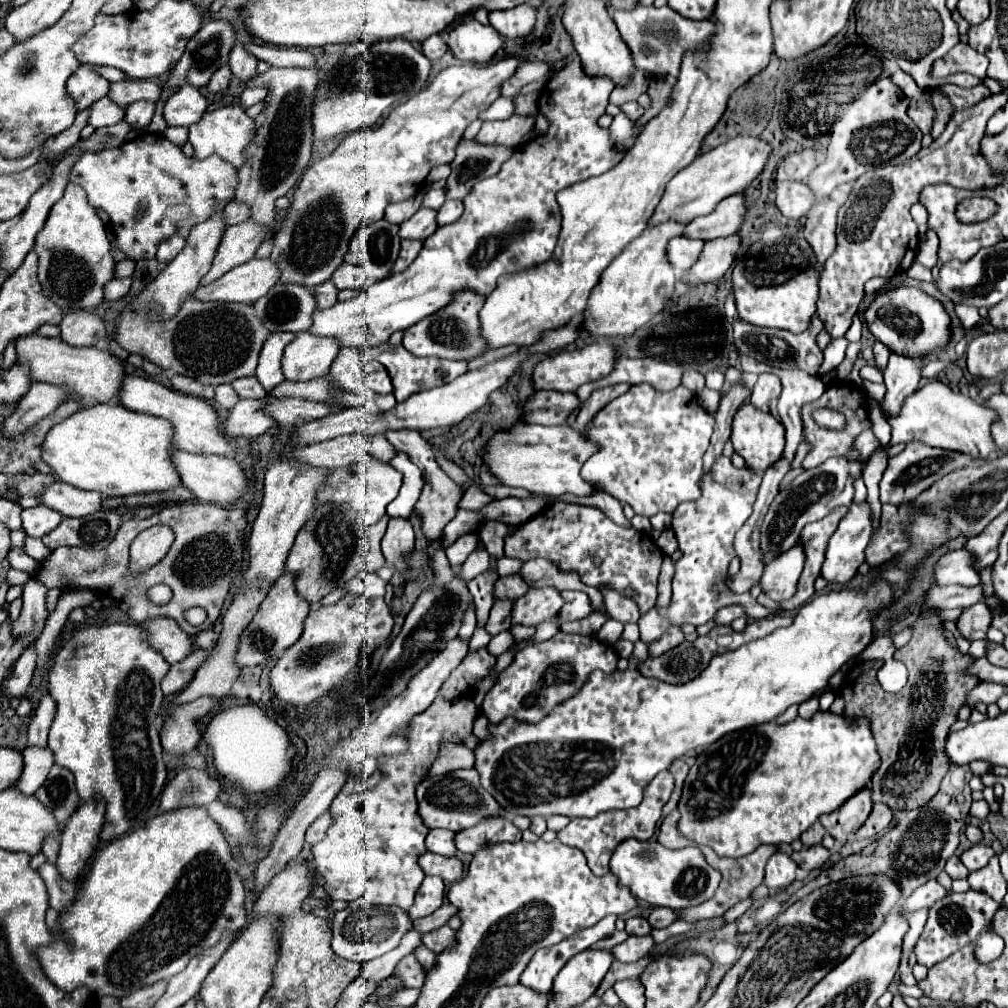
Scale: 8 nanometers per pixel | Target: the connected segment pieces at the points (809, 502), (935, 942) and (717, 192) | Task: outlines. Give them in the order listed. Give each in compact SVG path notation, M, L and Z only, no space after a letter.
M865 429L855 439L855 451L859 451L859 457L855 461L851 461L847 457L827 459L819 467L803 471L783 491L779 491L779 495L771 503L771 509L767 511L767 517L765 517L765 521L763 521L761 529L759 529L761 531L759 533L759 549L761 549L761 553L765 555L765 553L787 551L789 547L795 545L795 541L799 539L801 529L807 523L823 519L835 507L841 507L841 505L849 507L851 501L853 501L853 481L859 479L859 475L863 473L865 459L871 457L879 447L881 447L881 443L873 435L873 429Z
M979 891L951 893L943 899L939 899L931 907L925 929L915 945L917 963L925 965L925 967L933 967L939 961L947 959L949 955L953 955L955 951L959 951L963 945L971 945L971 943L975 945L975 955L981 963L989 963L989 961L997 959L1003 951L1003 939L997 937L993 931L989 931L995 911L997 911L997 901L993 901L991 897L987 897L985 893L979 893Z
M735 137L703 155L699 155L687 169L681 169L665 187L665 193L655 207L647 229L675 221L675 223L689 223L699 215L707 215L715 209L719 201L729 195L741 193L765 167L765 161L771 153L771 145L759 137Z

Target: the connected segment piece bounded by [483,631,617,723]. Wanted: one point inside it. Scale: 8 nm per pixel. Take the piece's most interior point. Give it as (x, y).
(541, 676)

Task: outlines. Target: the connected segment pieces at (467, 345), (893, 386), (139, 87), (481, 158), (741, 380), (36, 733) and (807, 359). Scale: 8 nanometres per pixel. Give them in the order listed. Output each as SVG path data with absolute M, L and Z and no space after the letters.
M475 291L455 293L451 305L447 305L439 313L433 313L431 317L425 317L423 321L419 321L419 325L411 325L411 329L405 329L403 345L417 357L443 357L457 361L471 361L475 357L481 357L485 353L479 333L479 309L483 301L485 297Z
M891 355L889 365L883 371L887 393L885 399L881 401L881 409L887 415L899 413L903 407L903 401L917 391L919 379L921 379L921 361L923 359L911 359L911 357L899 357Z
M125 79L125 81L117 81L111 83L107 97L125 97L125 99L111 99L121 107L129 107L131 103L139 101L139 99L147 99L147 101L157 101L161 93L161 87L151 83L151 81L139 81L139 79Z
M463 141L457 147L457 155L451 161L451 175L447 177L447 185L441 189L445 199L463 199L471 185L477 181L495 175L501 165L513 155L507 147L491 147L479 145L475 141Z
M729 367L725 371L725 385L723 385L721 393L727 393L727 389L731 389L735 385L747 385L745 383L745 373L739 367Z
M43 695L37 709L33 711L33 715L29 719L27 745L37 745L37 747L47 745L47 733L49 733L49 727L53 723L53 717L55 717L55 701L51 699L51 695Z
M813 317L811 325L807 331L795 335L783 329L759 329L755 325L745 325L745 321L735 321L733 323L735 329L735 347L739 353L755 357L757 361L765 363L765 365L773 365L773 367L781 367L781 369L803 369L807 373L817 373L819 365L823 363L823 353L817 347L817 333L823 329L823 323L819 321L819 317Z

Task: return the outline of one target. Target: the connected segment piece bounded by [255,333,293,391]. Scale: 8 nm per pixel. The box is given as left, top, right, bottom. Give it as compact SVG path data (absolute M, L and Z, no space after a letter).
M271 333L263 343L255 377L267 391L285 381L281 371L281 359L283 359L283 349L287 347L289 341L293 341L293 333Z

